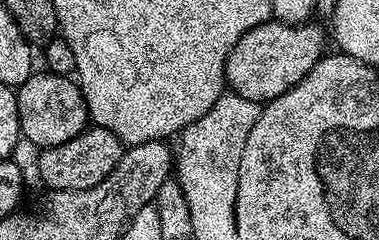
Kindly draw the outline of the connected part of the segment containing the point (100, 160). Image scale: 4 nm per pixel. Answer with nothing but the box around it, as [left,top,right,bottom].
[36,126,126,192]

